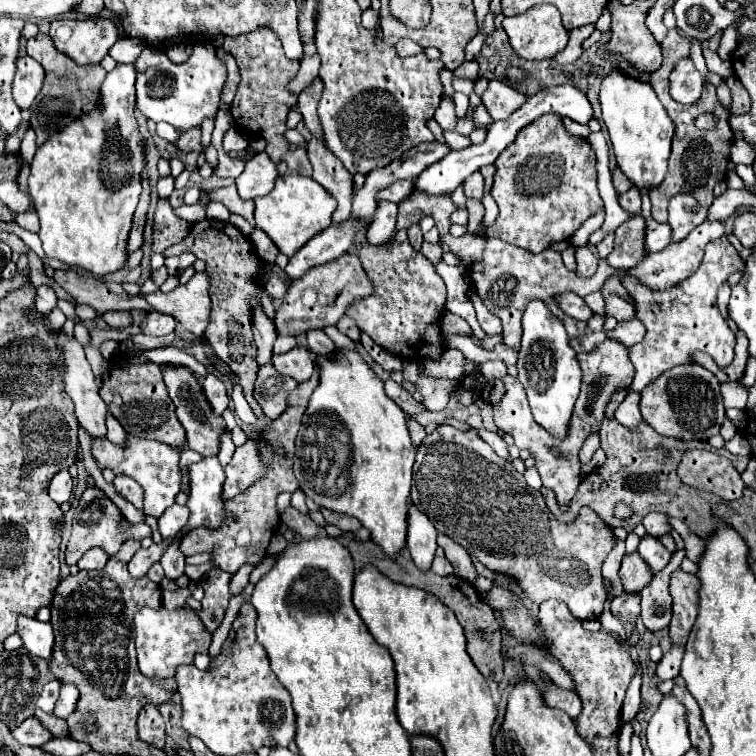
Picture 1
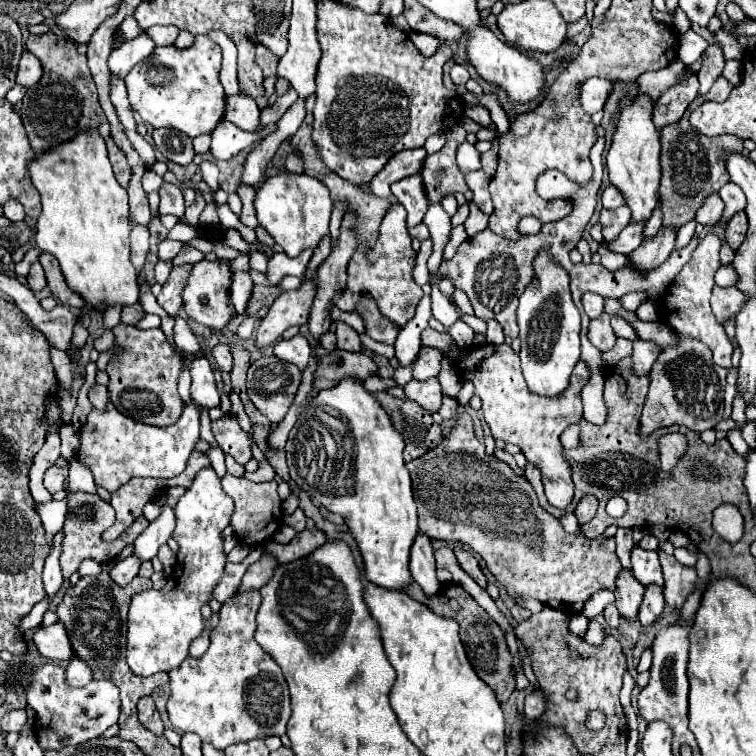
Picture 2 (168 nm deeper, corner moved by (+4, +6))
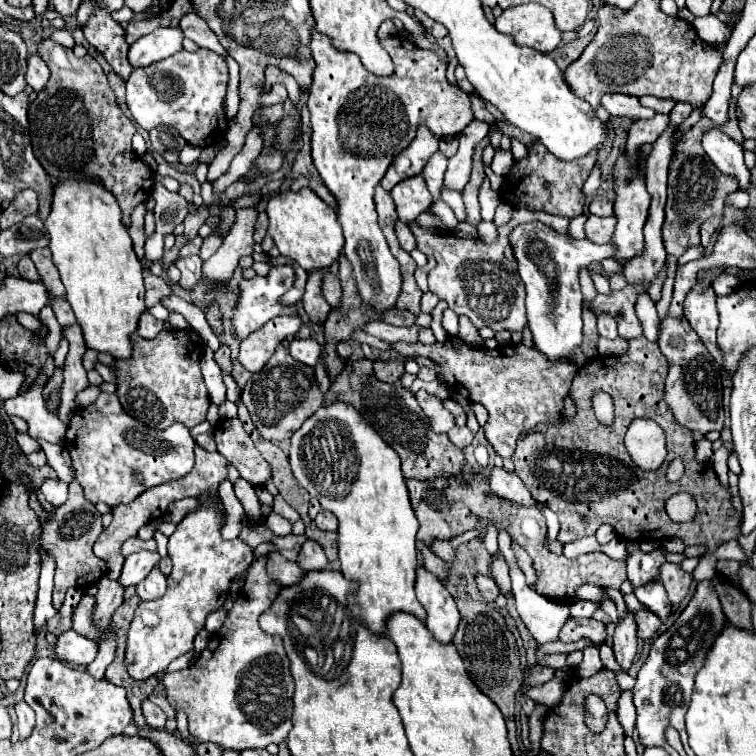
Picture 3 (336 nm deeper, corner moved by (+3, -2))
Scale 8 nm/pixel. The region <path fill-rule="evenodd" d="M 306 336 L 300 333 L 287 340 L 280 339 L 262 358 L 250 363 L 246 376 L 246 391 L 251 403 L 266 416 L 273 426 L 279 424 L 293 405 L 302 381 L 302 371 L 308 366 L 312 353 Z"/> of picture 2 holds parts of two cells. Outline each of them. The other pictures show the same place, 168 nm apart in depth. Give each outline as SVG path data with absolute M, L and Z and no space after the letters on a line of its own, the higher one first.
M299 333L287 340L280 339L270 348L270 352L274 353L279 360L298 365L298 368L303 371L304 368L307 368L312 353L308 339L305 337Z
M266 351L262 358L250 363L246 376L246 391L251 403L266 416L273 426L279 424L293 405L296 392L302 381L302 370L296 364L279 360L274 353Z

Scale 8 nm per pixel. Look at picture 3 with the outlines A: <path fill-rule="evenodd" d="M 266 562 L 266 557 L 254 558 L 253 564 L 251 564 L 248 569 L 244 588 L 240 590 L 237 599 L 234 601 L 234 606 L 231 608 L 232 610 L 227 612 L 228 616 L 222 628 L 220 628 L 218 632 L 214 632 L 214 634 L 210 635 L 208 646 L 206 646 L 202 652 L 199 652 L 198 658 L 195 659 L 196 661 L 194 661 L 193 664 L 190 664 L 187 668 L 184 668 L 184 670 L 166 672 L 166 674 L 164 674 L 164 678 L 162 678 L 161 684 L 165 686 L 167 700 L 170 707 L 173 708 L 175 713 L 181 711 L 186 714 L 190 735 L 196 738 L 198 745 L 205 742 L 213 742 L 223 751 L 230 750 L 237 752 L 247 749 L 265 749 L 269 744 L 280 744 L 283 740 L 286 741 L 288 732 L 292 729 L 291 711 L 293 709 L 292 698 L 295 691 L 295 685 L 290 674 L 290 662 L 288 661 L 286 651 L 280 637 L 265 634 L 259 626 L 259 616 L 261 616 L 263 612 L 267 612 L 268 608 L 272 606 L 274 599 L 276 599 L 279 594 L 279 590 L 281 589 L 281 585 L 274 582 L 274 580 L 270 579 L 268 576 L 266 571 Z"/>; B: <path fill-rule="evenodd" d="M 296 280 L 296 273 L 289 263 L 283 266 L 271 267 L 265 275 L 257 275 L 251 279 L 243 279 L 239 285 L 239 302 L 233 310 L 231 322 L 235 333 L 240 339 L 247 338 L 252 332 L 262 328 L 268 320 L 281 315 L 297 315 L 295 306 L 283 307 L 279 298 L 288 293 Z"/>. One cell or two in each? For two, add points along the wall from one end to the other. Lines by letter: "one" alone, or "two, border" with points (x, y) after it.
A: one
B: one

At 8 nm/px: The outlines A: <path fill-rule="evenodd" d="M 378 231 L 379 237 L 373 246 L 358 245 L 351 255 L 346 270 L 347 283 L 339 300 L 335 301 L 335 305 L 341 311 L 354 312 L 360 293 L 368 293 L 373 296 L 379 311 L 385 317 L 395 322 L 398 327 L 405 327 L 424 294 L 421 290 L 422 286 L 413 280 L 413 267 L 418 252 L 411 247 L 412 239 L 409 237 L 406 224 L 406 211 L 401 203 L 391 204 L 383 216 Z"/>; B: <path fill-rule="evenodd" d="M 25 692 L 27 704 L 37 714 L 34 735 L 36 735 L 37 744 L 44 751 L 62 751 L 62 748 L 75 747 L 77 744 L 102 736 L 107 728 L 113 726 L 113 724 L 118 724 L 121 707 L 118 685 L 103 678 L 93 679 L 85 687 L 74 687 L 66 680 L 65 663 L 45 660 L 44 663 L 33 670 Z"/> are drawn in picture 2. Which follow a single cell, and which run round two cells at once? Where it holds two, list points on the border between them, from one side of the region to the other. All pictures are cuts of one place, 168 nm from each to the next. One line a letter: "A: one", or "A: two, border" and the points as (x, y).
A: one
B: one

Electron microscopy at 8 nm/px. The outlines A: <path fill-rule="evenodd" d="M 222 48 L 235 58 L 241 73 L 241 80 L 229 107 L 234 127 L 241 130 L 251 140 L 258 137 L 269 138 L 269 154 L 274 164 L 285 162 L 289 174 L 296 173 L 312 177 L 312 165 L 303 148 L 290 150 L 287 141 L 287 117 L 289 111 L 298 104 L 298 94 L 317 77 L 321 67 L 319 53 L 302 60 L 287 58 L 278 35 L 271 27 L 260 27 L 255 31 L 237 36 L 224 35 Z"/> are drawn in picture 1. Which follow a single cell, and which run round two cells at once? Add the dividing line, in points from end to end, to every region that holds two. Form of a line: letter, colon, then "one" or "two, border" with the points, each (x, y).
A: two, border (300, 60), (296, 76), (289, 83), (289, 88), (297, 95)

